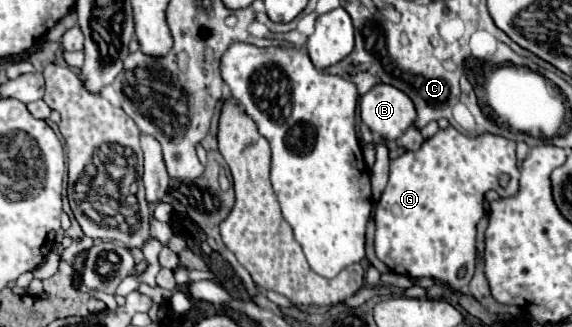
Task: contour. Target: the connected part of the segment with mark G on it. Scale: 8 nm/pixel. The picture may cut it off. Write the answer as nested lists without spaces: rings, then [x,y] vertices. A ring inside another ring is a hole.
[[[455,127],[439,129],[431,139],[427,139],[419,151],[405,151],[391,161],[387,187],[375,209],[375,253],[377,257],[397,275],[407,275],[413,279],[431,277],[451,285],[457,291],[463,291],[475,271],[475,225],[485,215],[483,199],[485,193],[495,189],[503,199],[515,197],[519,191],[519,169],[515,161],[515,141],[481,133],[477,137],[467,137]],[[499,175],[509,175],[507,189],[499,187]]]

